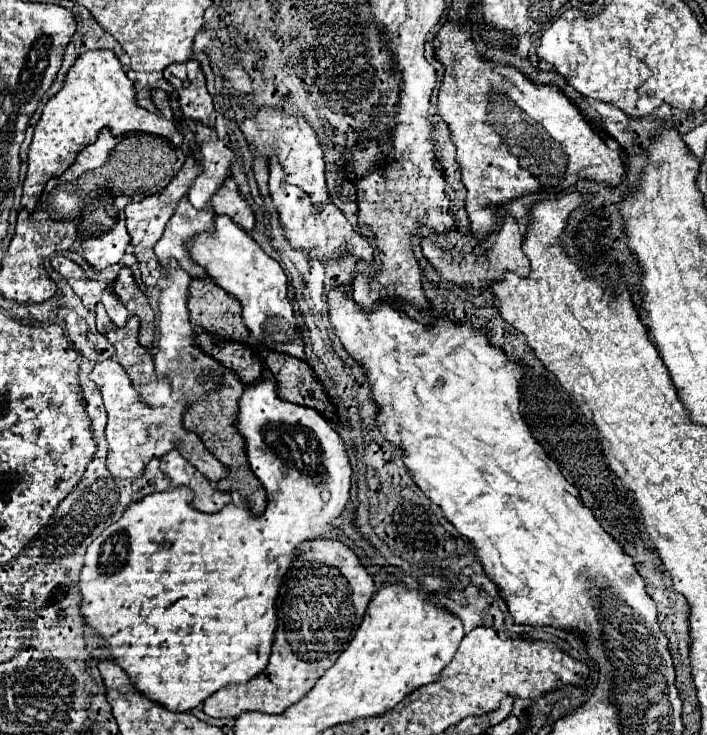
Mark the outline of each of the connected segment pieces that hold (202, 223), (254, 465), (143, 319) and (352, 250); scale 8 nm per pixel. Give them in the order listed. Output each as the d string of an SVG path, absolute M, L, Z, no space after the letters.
M182 198L182 202L178 202L176 212L172 214L170 222L166 224L166 230L162 234L162 238L156 242L156 256L162 264L166 264L172 256L174 260L194 278L204 278L206 272L194 264L188 256L188 252L184 250L184 242L200 232L208 232L214 228L214 210L212 206L206 206L206 210L194 210L194 206L190 206L188 198Z
M270 372L262 374L262 378L264 378L262 382L256 382L252 386L244 388L244 392L238 400L238 416L236 416L236 428L244 438L244 450L248 456L248 464L266 490L268 506L266 506L262 516L252 516L246 504L230 504L230 506L224 506L216 514L204 514L204 512L198 512L190 506L190 500L192 500L190 490L186 490L184 486L170 488L168 492L150 494L150 496L142 498L140 502L130 504L128 510L124 512L124 516L118 522L114 522L112 526L108 526L86 550L84 568L80 572L80 582L78 582L80 592L82 592L82 602L80 602L82 620L92 628L92 632L96 636L100 636L108 642L114 662L126 672L126 676L130 678L134 688L140 694L144 694L146 698L150 698L152 702L162 704L170 712L190 712L192 708L202 704L208 696L212 696L222 686L244 684L266 668L270 648L274 642L274 630L276 630L274 602L278 596L278 586L280 586L284 574L288 572L294 556L298 554L298 544L304 540L326 536L332 530L330 522L342 514L342 510L348 502L348 496L350 496L352 466L348 462L348 452L346 452L338 432L314 408L292 404L292 402L278 398L276 380Z
M122 268L116 282L114 282L114 294L118 300L128 308L130 314L140 318L140 332L138 332L138 342L144 348L152 348L154 340L154 312L148 304L148 298L144 292L140 292L138 284L134 282L134 276L128 268Z
M270 158L270 196L272 196L272 202L280 216L284 238L290 242L292 248L302 250L304 254L308 254L310 258L316 258L320 262L338 260L338 258L342 258L342 254L350 254L356 260L374 264L370 238L360 236L332 202L326 204L322 212L318 212L316 206L310 202L308 194L304 194L304 190L284 182L284 172L282 172L282 166L278 164L278 158Z

